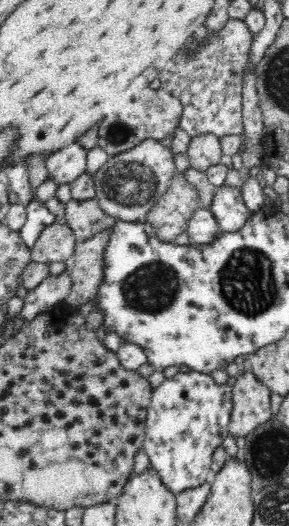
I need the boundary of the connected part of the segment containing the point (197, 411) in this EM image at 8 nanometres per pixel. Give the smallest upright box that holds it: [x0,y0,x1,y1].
[143,370,232,495]

